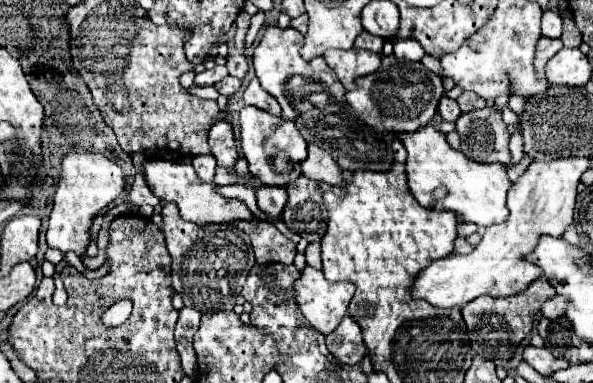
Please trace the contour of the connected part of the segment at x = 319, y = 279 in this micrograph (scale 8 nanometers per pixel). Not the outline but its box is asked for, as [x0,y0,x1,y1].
[294,267,356,335]

